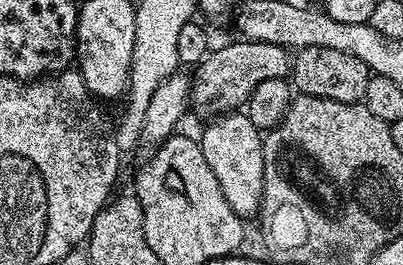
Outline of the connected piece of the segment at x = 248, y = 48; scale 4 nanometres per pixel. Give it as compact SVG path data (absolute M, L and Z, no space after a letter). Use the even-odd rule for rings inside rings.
M235 40L229 46L220 46L211 51L191 75L192 92L190 102L207 116L221 112L232 112L247 103L250 92L262 84L262 80L288 78L290 74L290 54L285 47L265 42Z

